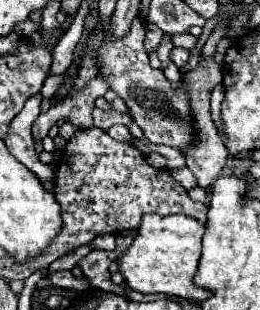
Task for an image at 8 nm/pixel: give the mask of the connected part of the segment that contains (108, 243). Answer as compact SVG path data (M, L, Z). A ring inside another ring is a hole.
M101 235L101 237L95 237L91 241L91 245L95 249L115 249L117 243L115 243L115 235Z

